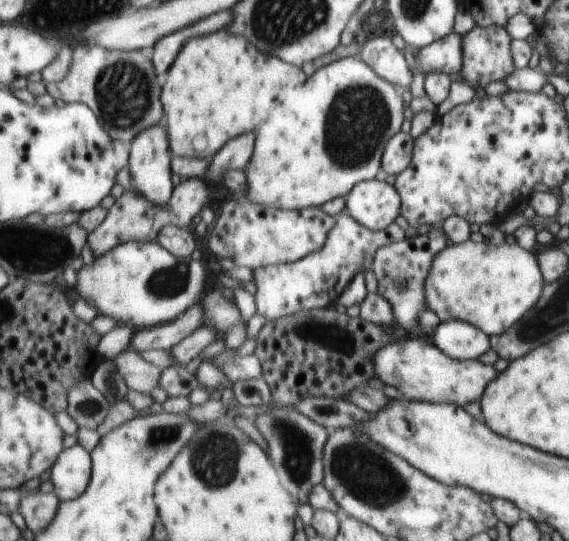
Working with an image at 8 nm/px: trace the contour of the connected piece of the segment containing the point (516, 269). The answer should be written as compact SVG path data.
M466 240L447 245L437 253L426 281L426 305L439 318L469 322L488 336L507 332L514 324L524 318L540 300L545 283L541 276L536 257L516 244L493 245L493 243L473 243Z

